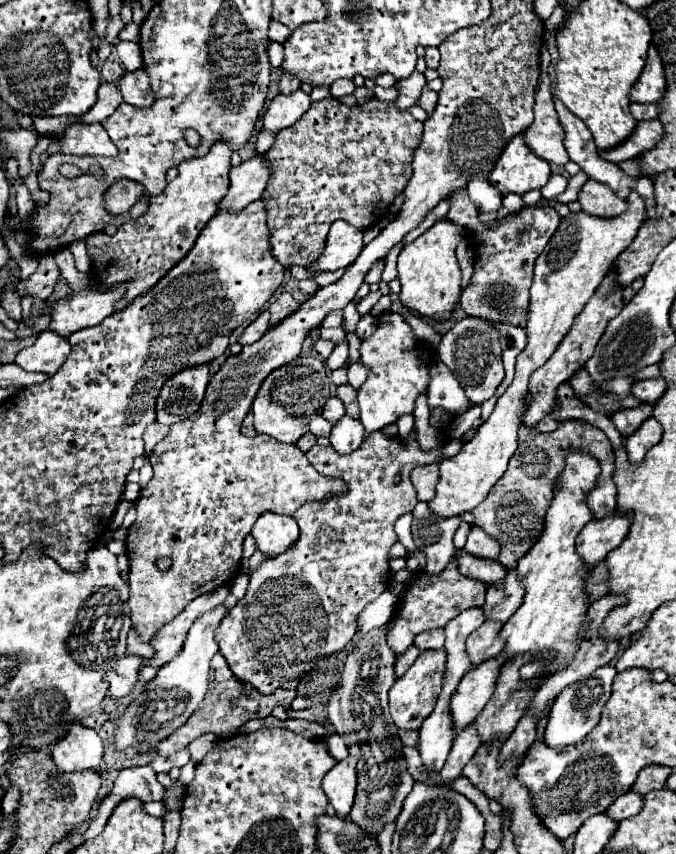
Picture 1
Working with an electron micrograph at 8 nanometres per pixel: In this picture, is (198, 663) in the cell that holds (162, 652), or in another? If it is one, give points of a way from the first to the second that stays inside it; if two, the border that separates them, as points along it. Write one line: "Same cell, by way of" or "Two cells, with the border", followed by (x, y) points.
Two cells, with the border (159, 668), (172, 661), (181, 653), (187, 633), (189, 633), (193, 623), (201, 615), (224, 604)

